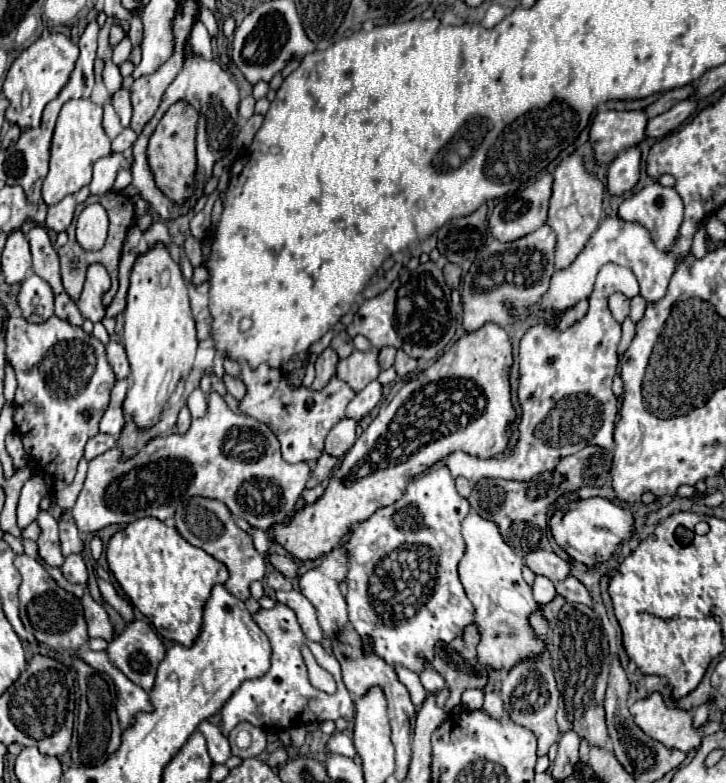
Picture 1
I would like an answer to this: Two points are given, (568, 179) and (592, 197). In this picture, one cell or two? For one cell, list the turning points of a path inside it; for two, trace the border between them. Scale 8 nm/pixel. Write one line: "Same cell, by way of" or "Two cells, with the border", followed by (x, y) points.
Same cell, by way of (582, 184)

